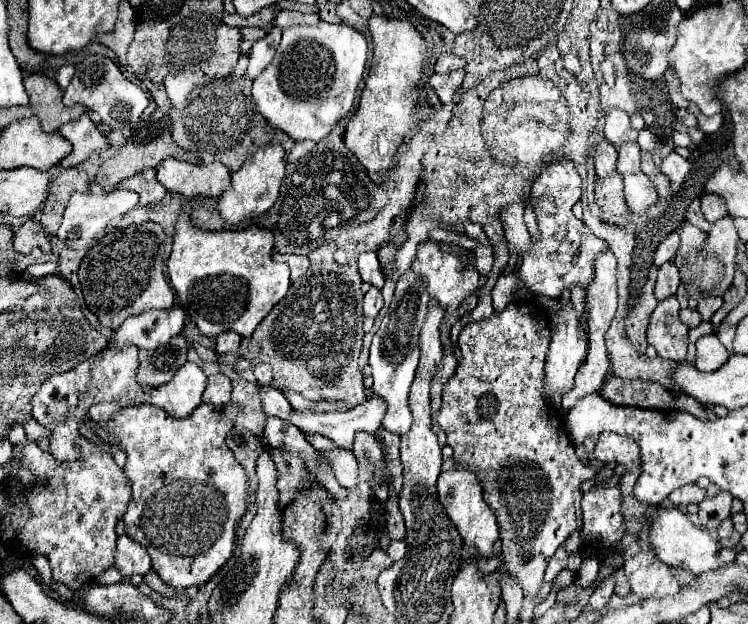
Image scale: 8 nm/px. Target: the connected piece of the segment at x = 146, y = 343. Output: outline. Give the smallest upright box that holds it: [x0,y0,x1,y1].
[114,308,184,350]

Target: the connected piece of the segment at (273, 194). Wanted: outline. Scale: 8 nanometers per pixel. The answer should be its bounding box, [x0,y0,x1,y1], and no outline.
[218,144,286,226]

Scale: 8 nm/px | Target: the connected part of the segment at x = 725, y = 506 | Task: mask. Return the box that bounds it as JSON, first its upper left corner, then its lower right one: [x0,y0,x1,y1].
[698,492,732,530]

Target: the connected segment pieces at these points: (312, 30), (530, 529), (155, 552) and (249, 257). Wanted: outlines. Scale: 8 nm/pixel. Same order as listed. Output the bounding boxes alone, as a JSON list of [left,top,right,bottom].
[[254,24,366,142],[438,304,597,596],[102,404,248,588],[166,214,290,338]]

